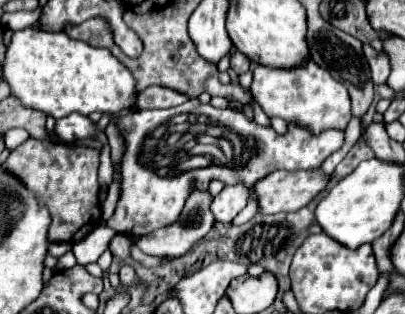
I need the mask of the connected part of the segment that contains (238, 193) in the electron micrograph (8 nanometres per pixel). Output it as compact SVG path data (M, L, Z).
M245 184L225 186L213 200L211 210L221 224L231 224L231 220L247 206L249 188Z

